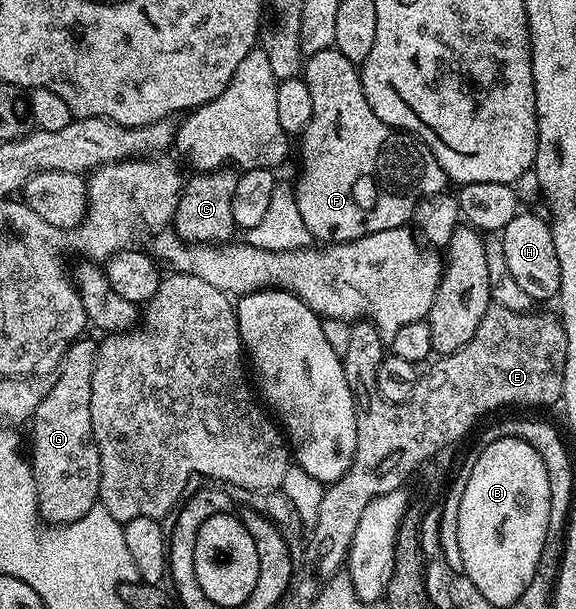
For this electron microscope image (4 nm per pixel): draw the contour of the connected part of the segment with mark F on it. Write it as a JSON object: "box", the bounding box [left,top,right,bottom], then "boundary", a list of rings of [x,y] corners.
{"box":[295,48,447,244],"boundary":[[[335,48],[308,55],[303,66],[303,79],[311,92],[311,118],[301,140],[301,179],[295,182],[295,197],[303,224],[313,240],[321,244],[350,242],[368,234],[399,228],[416,215],[417,204],[431,194],[444,194],[447,179],[439,160],[424,142],[393,129],[367,104],[358,67]]]}

